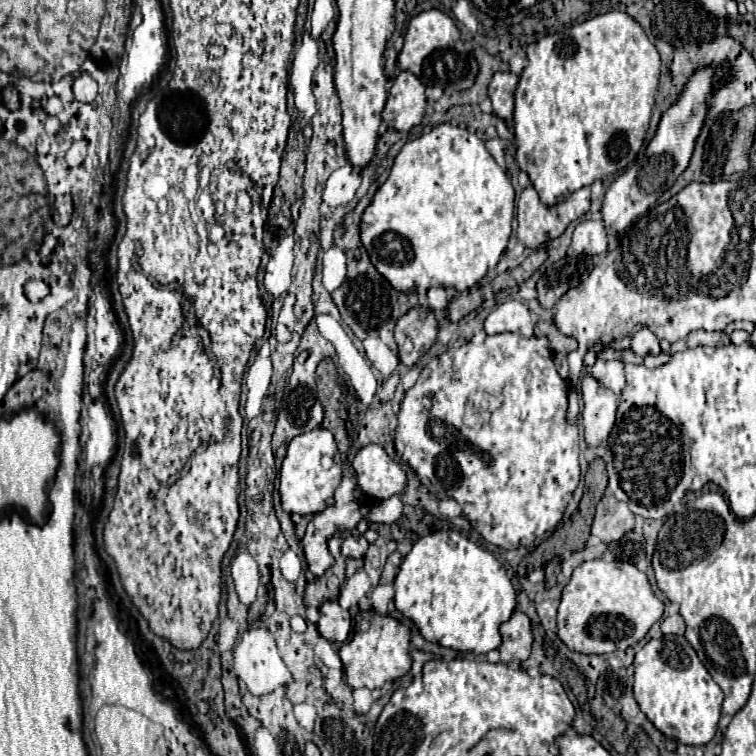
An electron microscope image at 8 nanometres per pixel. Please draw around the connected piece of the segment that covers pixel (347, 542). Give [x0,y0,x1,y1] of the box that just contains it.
[341,536,367,558]

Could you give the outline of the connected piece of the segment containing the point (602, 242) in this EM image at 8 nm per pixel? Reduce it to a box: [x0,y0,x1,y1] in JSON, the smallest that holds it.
[571,220,607,256]

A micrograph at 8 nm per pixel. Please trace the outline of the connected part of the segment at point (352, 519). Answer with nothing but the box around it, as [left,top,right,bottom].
[301,478,369,576]

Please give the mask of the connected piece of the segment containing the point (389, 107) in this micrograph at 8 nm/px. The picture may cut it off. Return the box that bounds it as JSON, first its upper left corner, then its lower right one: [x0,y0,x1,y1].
[381,72,425,132]

